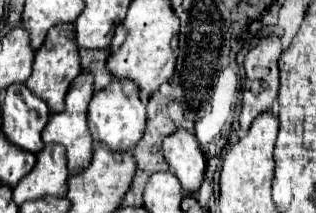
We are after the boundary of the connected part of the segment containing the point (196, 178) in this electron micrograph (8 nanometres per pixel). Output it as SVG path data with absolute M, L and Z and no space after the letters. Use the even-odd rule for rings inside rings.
M182 128L178 130L178 134L166 138L164 158L180 180L184 192L196 192L200 188L206 170L206 158L192 130Z

